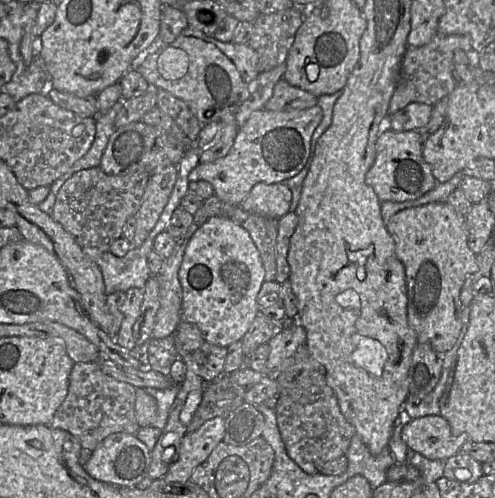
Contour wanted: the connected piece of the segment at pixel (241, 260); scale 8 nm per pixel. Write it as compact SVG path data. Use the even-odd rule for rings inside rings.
M211 217L191 236L178 271L182 287L181 321L197 325L206 343L228 347L240 341L257 316L259 291L265 282L260 253L249 232L225 217Z

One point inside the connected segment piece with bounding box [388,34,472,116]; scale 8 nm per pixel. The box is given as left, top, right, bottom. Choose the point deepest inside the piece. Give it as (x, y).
(425, 76)

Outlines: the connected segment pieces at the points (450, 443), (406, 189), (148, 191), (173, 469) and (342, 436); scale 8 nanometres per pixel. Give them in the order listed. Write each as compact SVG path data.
M440 415L412 419L401 430L401 439L410 451L429 460L446 461L457 455L468 440L466 433L454 436L449 423Z
M384 130L376 142L376 159L372 167L366 173L365 181L377 194L379 200L404 202L415 200L430 191L437 183L431 172L431 167L422 157L424 139L418 130L395 132Z
M176 165L157 169L149 176L136 218L131 248L140 247L158 222L176 182Z
M215 417L207 420L192 433L181 439L178 458L168 466L163 479L167 482L187 482L193 470L203 463L222 441L225 433L225 420Z
M286 393L275 398L274 411L281 439L288 456L307 474L319 473L322 466L345 455L354 427L341 414L337 398L332 395L316 402L301 404Z

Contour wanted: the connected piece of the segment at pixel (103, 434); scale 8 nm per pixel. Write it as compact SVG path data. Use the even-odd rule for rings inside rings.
M75 363L69 377L68 394L56 411L49 427L69 432L78 439L83 449L93 451L98 444L112 433L135 435L140 426L135 416L136 389L133 385L120 382L105 375L97 363Z

